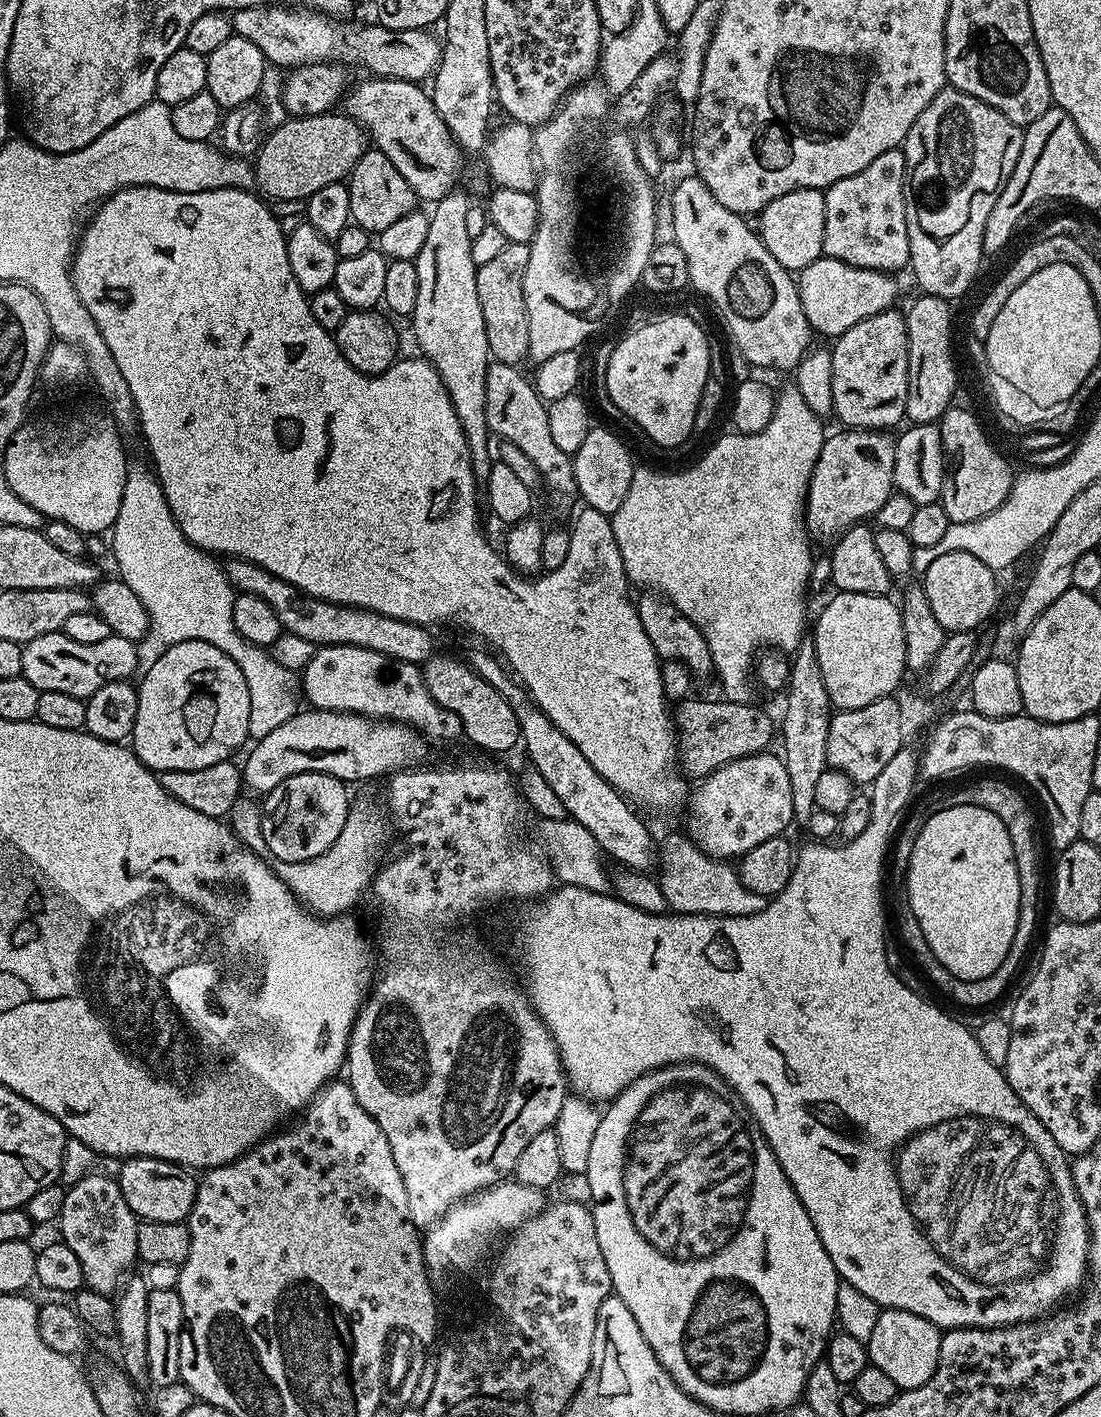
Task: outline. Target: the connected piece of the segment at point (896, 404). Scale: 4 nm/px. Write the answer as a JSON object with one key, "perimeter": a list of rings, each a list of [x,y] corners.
{"perimeter":[[[888,308],[874,318],[862,318],[858,326],[835,337],[831,345],[832,385],[834,386],[835,419],[840,419],[845,429],[892,430],[899,420],[905,419],[908,393],[908,339],[905,313]]]}

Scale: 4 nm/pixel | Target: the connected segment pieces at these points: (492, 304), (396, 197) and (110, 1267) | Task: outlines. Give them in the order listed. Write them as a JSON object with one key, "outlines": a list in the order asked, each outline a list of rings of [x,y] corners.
{"outlines":[[[[508,243],[491,262],[482,262],[476,269],[478,303],[482,306],[482,322],[486,322],[488,355],[495,363],[523,365],[530,350],[530,322],[526,314],[524,279],[530,262],[530,243]]],[[[375,150],[364,151],[346,183],[350,194],[348,215],[351,223],[373,234],[382,233],[404,215],[413,212],[418,204],[414,190],[410,190],[410,182],[406,182],[406,178],[394,170],[394,162],[390,162],[386,154]]],[[[84,1176],[73,1188],[69,1187],[62,1203],[58,1219],[60,1226],[59,1239],[70,1250],[74,1250],[78,1262],[82,1262],[84,1283],[96,1292],[112,1294],[121,1287],[122,1281],[133,1271],[132,1263],[137,1263],[138,1257],[138,1217],[126,1206],[126,1198],[122,1198],[122,1190],[115,1179],[108,1176]]]]}

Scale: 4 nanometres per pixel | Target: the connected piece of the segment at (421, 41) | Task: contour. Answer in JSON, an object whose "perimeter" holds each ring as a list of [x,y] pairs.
{"perimeter":[[[257,2],[254,6],[246,6],[245,8],[237,8],[231,13],[230,19],[232,21],[233,33],[242,38],[246,38],[246,42],[254,42],[254,46],[258,46],[258,50],[262,50],[265,61],[269,65],[277,64],[283,70],[291,70],[294,68],[305,68],[307,64],[331,64],[335,62],[340,66],[349,66],[348,64],[357,64],[360,68],[365,68],[365,73],[371,74],[376,78],[387,78],[389,80],[410,80],[413,82],[424,82],[435,73],[436,67],[440,64],[440,56],[442,53],[442,40],[439,35],[435,36],[435,31],[426,28],[411,28],[410,30],[390,30],[383,28],[378,22],[371,22],[372,24],[348,24],[352,22],[345,22],[343,19],[334,16],[323,16],[321,12],[314,11],[313,8],[301,6],[301,8],[283,8],[280,4],[264,4],[264,2]]]}

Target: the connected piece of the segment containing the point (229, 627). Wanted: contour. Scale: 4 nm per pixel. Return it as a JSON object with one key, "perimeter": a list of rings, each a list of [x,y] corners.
{"perimeter":[[[129,463],[128,473],[126,474],[126,490],[122,490],[122,506],[118,510],[118,518],[115,524],[110,529],[110,537],[112,536],[112,556],[116,559],[116,568],[119,579],[126,582],[126,586],[130,586],[130,590],[134,590],[134,594],[138,594],[139,601],[142,606],[146,606],[148,611],[148,633],[144,635],[144,639],[139,641],[136,653],[138,654],[138,668],[141,673],[150,670],[150,666],[154,666],[154,662],[158,662],[158,658],[162,658],[162,654],[166,654],[166,650],[170,650],[170,646],[178,646],[178,642],[190,642],[197,640],[198,642],[210,642],[210,646],[218,646],[218,650],[222,650],[222,654],[226,654],[238,666],[238,670],[242,670],[242,678],[246,678],[246,690],[250,690],[250,726],[248,727],[248,735],[253,741],[266,738],[266,734],[271,734],[276,727],[282,726],[282,722],[286,722],[294,715],[295,712],[301,711],[302,708],[302,680],[299,675],[290,670],[286,670],[286,666],[281,666],[280,663],[274,662],[271,651],[267,647],[260,647],[250,643],[246,638],[238,632],[234,624],[234,602],[237,593],[234,591],[232,583],[228,580],[227,571],[223,567],[220,568],[217,557],[215,555],[203,552],[200,548],[195,548],[187,538],[182,534],[182,530],[178,526],[178,522],[174,518],[174,514],[170,510],[170,506],[166,502],[166,494],[162,490],[159,480],[156,479],[153,471],[147,463],[136,464]]]}

